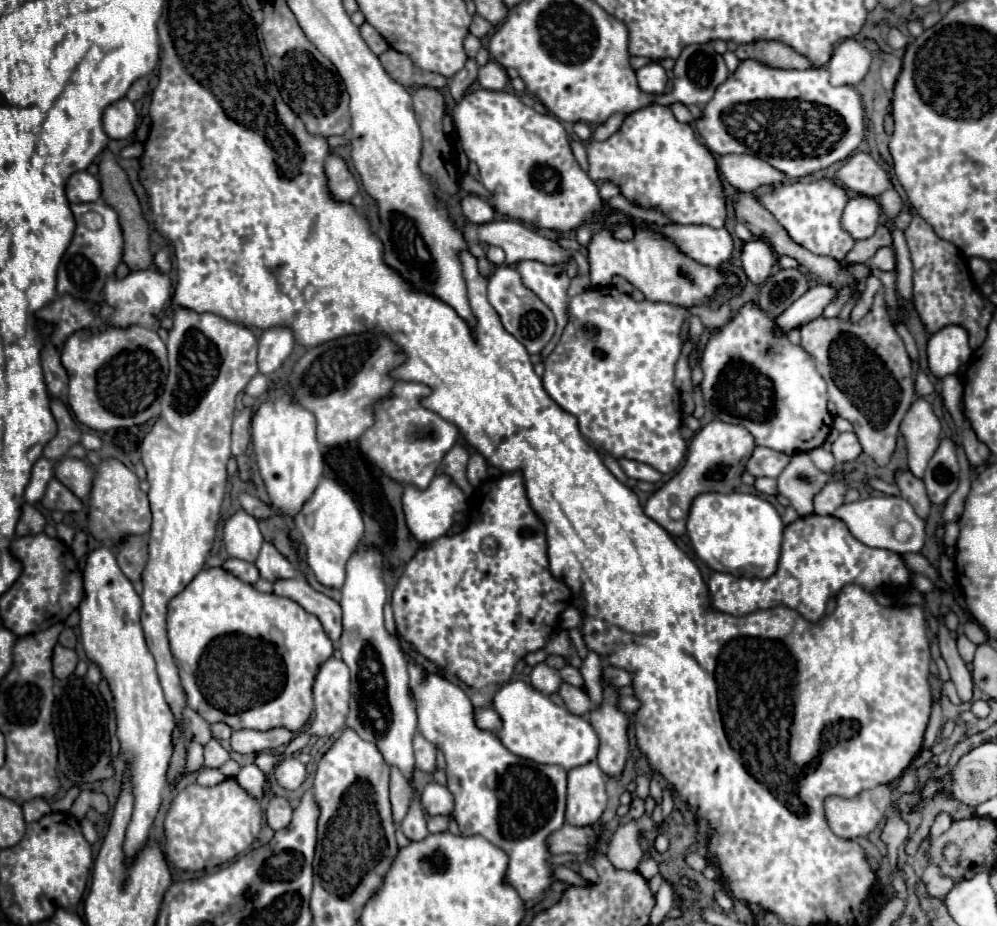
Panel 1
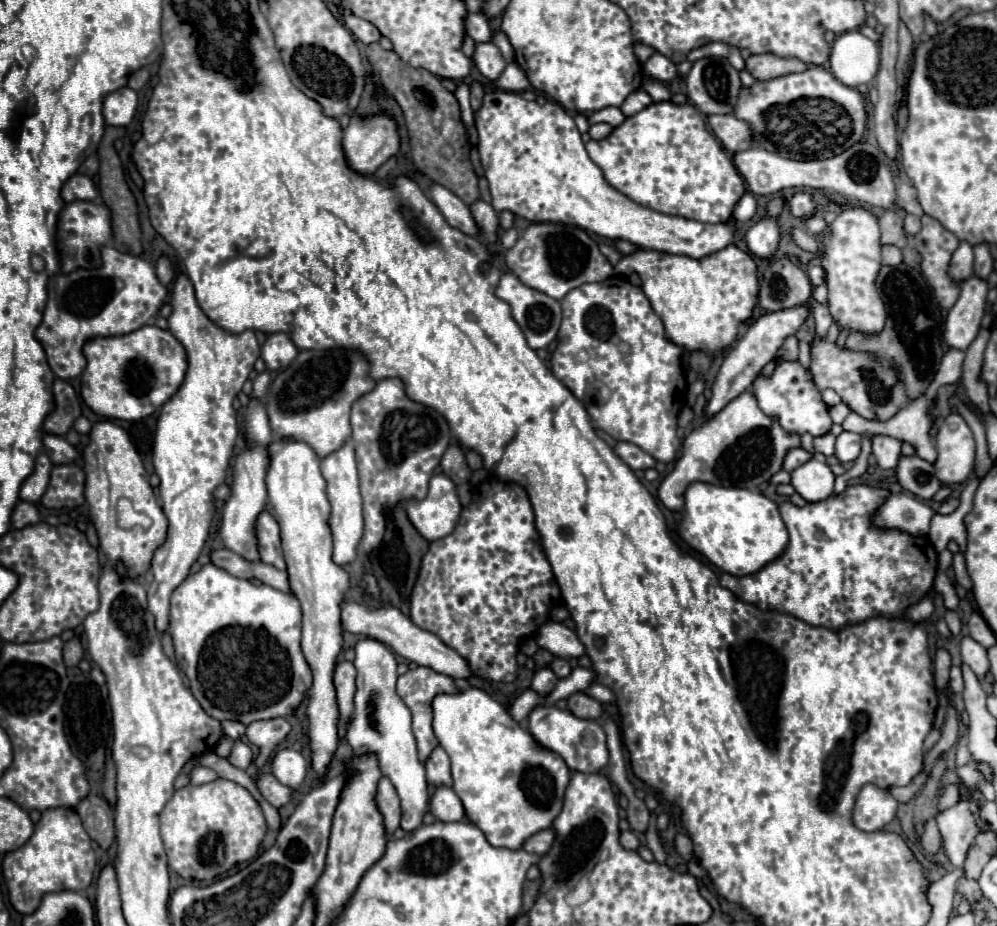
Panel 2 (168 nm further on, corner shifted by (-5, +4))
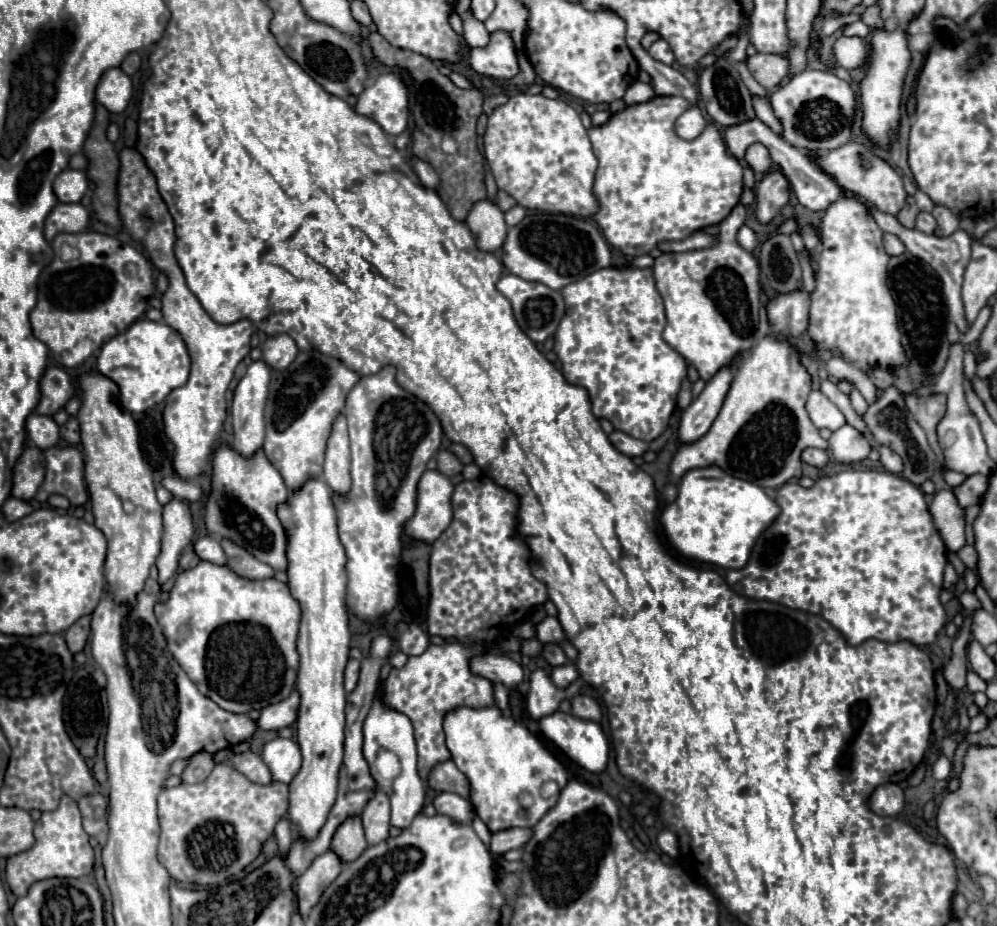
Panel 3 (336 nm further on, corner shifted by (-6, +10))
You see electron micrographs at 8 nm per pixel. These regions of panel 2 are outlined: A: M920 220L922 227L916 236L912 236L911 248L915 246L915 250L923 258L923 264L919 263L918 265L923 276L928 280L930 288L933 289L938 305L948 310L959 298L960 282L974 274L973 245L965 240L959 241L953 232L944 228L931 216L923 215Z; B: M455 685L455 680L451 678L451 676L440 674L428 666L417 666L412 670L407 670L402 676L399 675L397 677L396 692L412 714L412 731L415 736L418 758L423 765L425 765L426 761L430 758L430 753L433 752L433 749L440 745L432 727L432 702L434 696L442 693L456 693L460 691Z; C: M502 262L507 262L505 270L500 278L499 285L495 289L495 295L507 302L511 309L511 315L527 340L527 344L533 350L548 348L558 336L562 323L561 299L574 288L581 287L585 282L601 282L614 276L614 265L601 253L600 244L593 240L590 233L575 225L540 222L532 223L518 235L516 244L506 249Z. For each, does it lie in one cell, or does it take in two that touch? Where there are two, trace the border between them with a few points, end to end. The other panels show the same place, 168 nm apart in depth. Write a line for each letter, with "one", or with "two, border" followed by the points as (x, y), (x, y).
A: two, border (960, 241), (952, 252), (947, 266), (948, 275), (959, 284)
B: one
C: two, border (505, 270), (509, 270), (522, 283), (542, 291), (559, 301)

